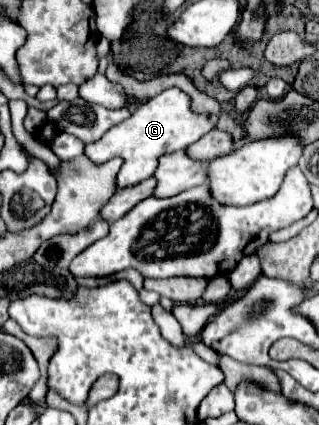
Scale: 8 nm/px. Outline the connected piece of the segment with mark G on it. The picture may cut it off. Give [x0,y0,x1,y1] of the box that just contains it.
[85,88,217,188]

